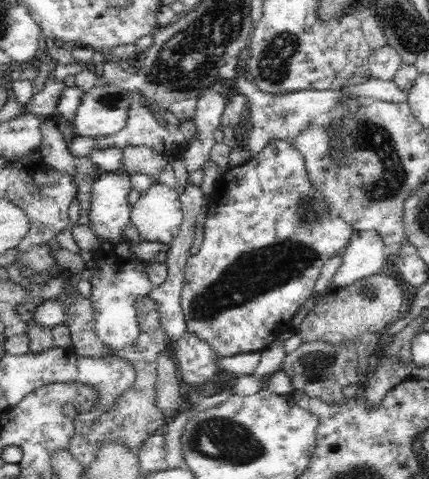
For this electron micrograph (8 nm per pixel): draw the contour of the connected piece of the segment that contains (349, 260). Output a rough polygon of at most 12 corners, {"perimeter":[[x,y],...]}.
{"perimeter":[[354,231],[328,291],[383,272],[384,241],[373,231]]}

